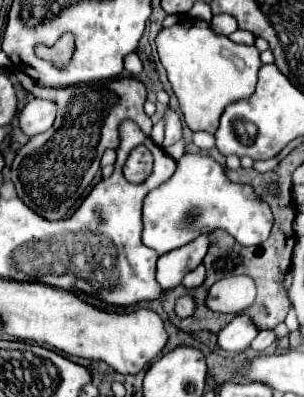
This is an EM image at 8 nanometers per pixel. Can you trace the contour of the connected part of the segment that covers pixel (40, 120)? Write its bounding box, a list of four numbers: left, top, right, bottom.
[20,98,58,136]

